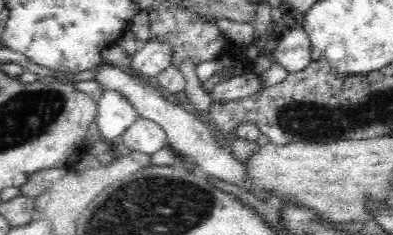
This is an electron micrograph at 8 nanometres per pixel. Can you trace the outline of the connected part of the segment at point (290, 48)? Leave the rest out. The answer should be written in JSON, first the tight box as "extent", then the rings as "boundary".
{"extent":[272,26,312,74],"boundary":[[[302,26],[285,29],[281,30],[279,43],[272,56],[288,74],[295,74],[312,61],[310,48],[309,37]]]}

